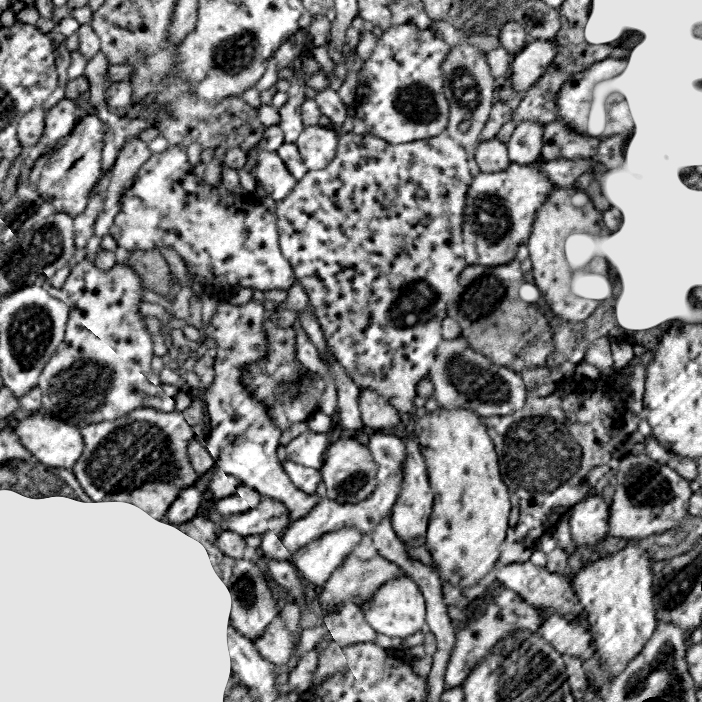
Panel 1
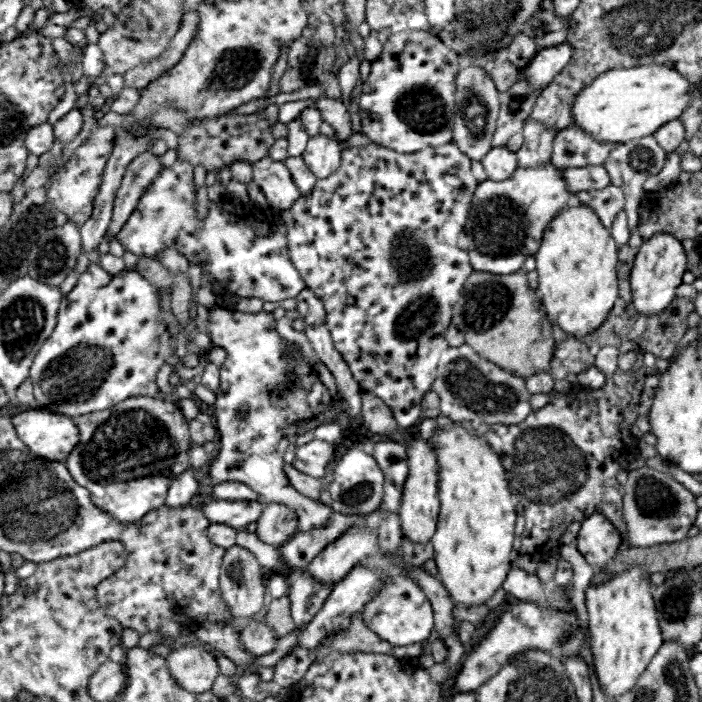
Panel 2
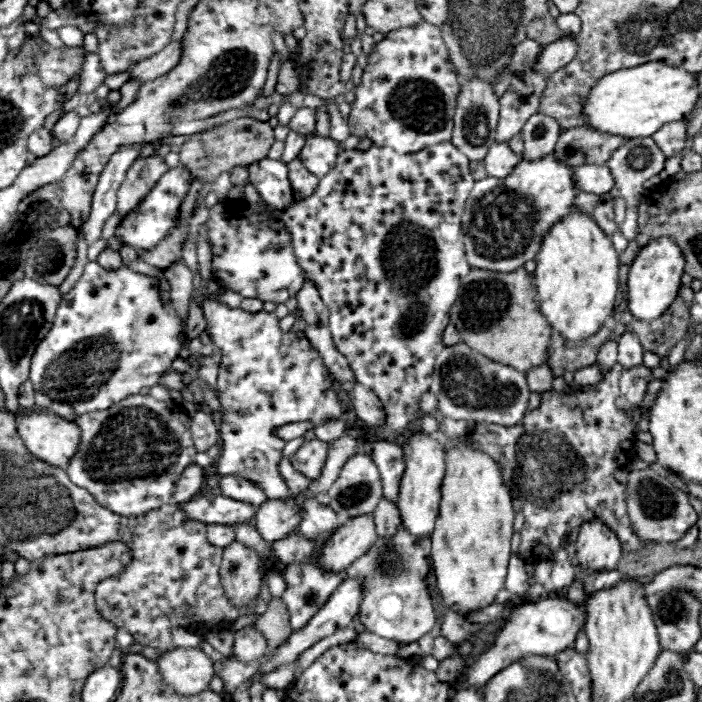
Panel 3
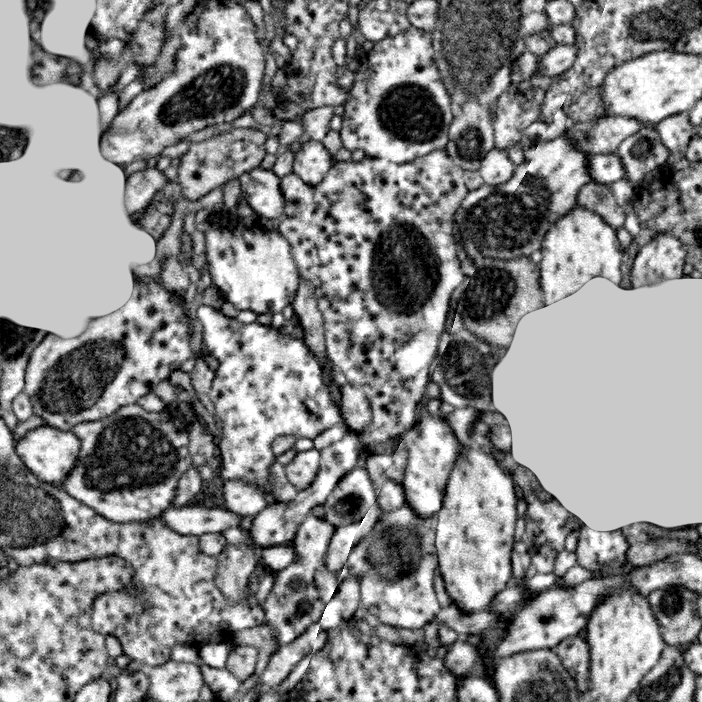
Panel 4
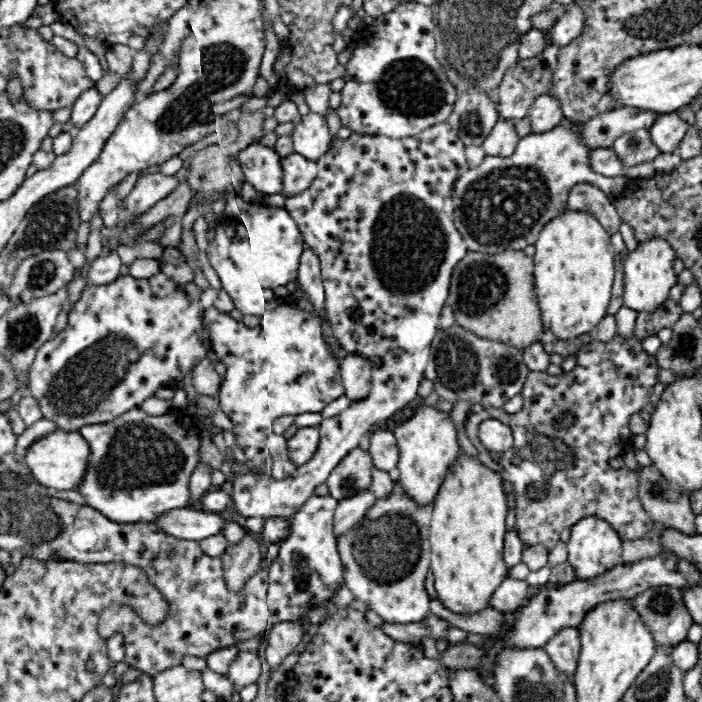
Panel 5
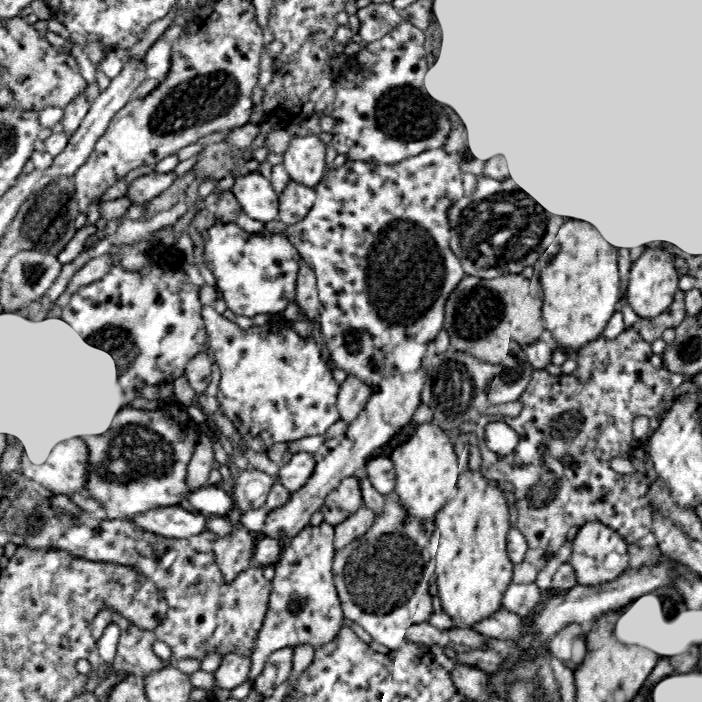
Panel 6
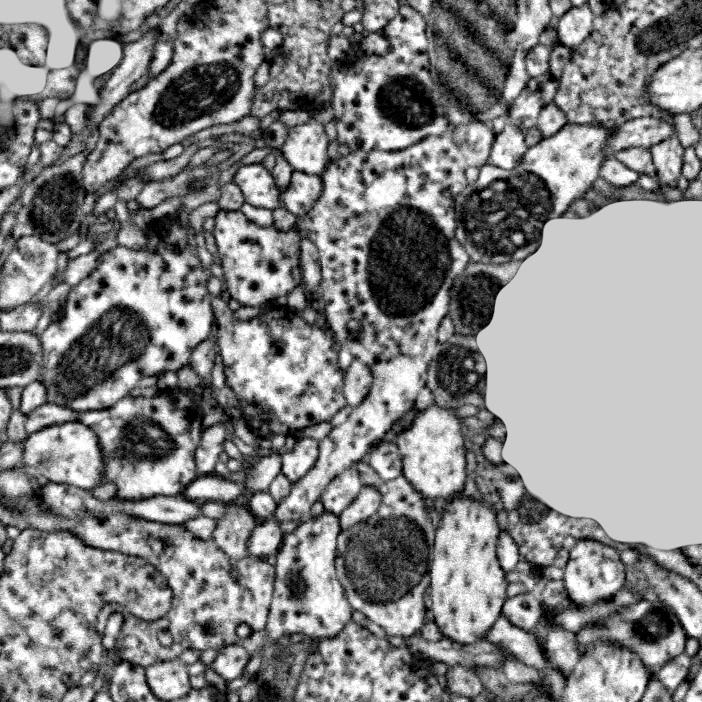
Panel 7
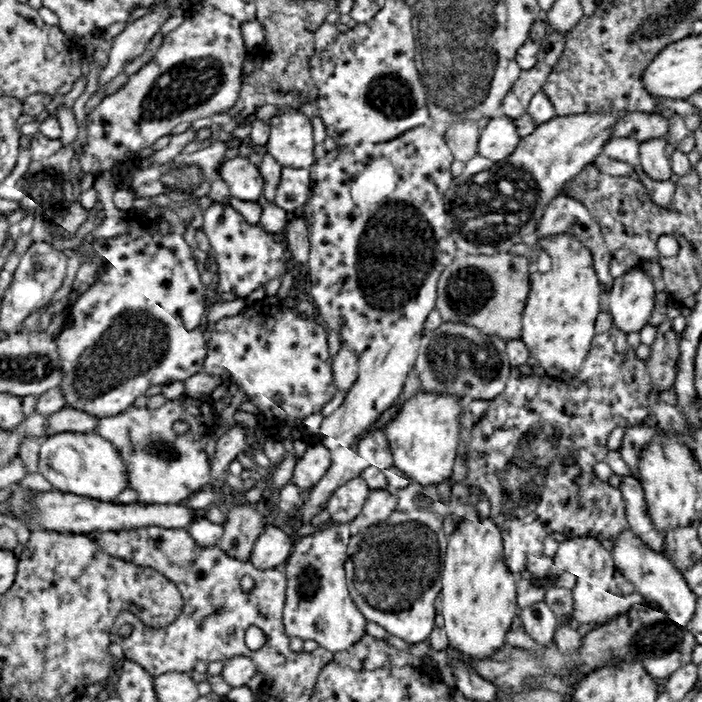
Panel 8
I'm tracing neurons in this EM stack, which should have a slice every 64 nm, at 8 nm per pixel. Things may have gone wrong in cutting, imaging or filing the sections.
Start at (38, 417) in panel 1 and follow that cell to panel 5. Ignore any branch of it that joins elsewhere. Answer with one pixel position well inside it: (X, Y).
(58, 461)

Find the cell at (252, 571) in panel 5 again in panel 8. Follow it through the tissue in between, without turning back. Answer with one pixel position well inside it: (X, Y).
(240, 532)

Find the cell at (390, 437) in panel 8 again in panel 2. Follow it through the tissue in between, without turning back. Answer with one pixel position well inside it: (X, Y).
(419, 511)

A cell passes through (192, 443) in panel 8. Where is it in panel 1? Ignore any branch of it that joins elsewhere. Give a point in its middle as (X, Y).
(133, 467)

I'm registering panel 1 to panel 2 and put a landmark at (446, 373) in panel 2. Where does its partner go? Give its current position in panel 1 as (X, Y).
(438, 363)

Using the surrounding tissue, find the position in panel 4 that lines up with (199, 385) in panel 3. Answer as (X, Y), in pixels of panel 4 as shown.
(194, 395)

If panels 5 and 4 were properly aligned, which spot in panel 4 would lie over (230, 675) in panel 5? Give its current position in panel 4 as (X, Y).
(223, 671)

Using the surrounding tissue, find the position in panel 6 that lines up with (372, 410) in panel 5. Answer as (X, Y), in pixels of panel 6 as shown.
(369, 436)

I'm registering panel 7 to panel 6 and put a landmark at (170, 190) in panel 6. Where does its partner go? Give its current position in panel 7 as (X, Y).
(175, 178)

